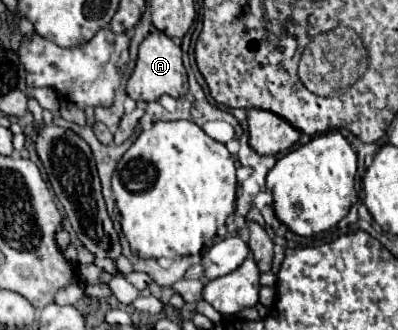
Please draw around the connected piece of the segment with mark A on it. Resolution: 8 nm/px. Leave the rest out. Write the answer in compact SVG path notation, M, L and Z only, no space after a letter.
M154 31L142 41L138 49L138 61L128 79L126 91L134 101L146 101L146 103L158 101L162 95L178 99L188 93L188 77L182 65L182 51L168 35L162 35L162 31Z

